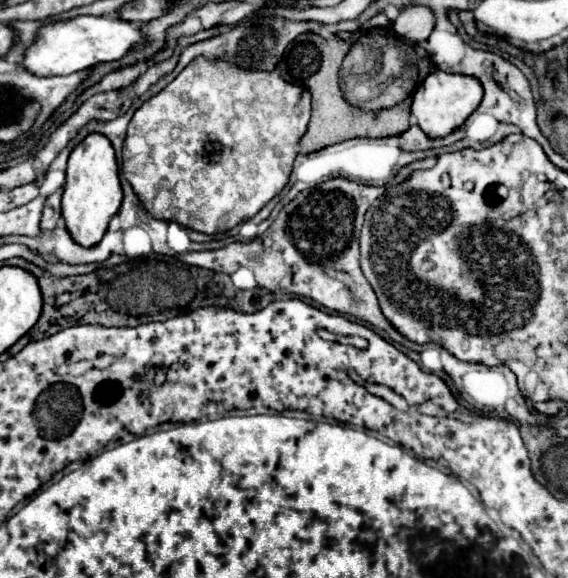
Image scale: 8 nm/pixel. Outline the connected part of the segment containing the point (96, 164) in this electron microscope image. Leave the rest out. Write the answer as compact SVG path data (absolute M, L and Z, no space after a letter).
M90 134L74 148L68 158L66 186L62 196L62 216L72 240L84 248L96 246L108 230L108 222L120 210L122 188L118 180L118 164L110 140L102 134Z

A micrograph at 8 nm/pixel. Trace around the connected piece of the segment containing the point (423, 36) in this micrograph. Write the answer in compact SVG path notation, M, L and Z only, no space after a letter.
M408 6L400 12L392 28L400 38L406 38L414 44L424 42L428 40L434 28L434 14L430 8L424 8L424 6Z

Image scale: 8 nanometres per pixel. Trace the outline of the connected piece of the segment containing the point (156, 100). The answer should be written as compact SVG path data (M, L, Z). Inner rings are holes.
M196 58L194 62L190 62L180 72L180 76L174 82L170 82L154 98L146 100L136 110L136 114L132 116L130 126L128 126L128 136L126 136L124 148L122 148L122 174L130 182L132 190L136 192L142 206L148 210L148 214L152 218L166 220L166 222L176 222L184 228L190 228L190 230L196 230L196 232L202 232L202 234L208 234L208 236L216 236L216 234L232 230L236 224L248 220L248 218L252 218L274 196L278 196L282 192L282 188L288 184L290 170L292 170L294 158L298 154L298 142L306 132L308 120L310 120L310 94L308 94L306 88L288 84L276 72L252 72L252 70L236 68L234 64L224 64L220 60L210 62L210 60L204 60L204 58Z

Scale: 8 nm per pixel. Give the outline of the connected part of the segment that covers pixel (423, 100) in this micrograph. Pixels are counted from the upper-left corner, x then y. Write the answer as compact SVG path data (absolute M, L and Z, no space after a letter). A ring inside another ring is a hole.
M434 70L416 90L414 100L412 100L412 116L416 118L416 124L420 130L436 140L452 134L456 128L460 128L466 118L478 108L482 100L482 84L472 78L472 76L462 76L462 74L446 74L442 70Z

